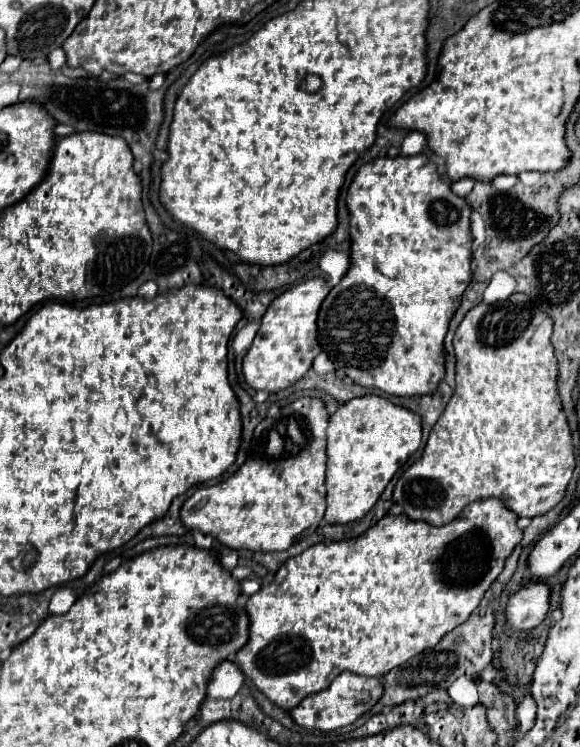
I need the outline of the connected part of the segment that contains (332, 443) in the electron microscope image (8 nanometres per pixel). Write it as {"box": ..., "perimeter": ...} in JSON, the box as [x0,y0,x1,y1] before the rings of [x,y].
{"box":[326,395,420,523],"perimeter":[[[378,395],[356,397],[338,407],[326,427],[326,523],[362,519],[378,501],[394,473],[420,447],[420,417]]]}

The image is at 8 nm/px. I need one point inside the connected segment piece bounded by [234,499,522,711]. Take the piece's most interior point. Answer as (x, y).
(367, 604)

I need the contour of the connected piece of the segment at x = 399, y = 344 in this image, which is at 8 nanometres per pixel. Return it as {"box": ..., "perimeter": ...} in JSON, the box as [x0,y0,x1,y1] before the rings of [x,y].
{"box":[318,155,472,397],"perimeter":[[[414,155],[414,157],[382,157],[374,159],[358,169],[354,175],[348,195],[346,195],[346,205],[350,211],[350,267],[342,281],[330,289],[326,299],[320,305],[318,311],[318,341],[322,351],[328,355],[328,359],[336,365],[336,369],[344,369],[344,373],[358,385],[368,387],[368,389],[380,389],[388,395],[398,395],[398,397],[412,397],[412,395],[430,395],[438,381],[444,377],[444,337],[448,331],[448,323],[456,309],[460,307],[460,297],[464,289],[468,287],[472,273],[470,273],[470,205],[466,199],[456,197],[448,189],[448,181],[440,177],[436,163],[432,163],[426,155]]]}

